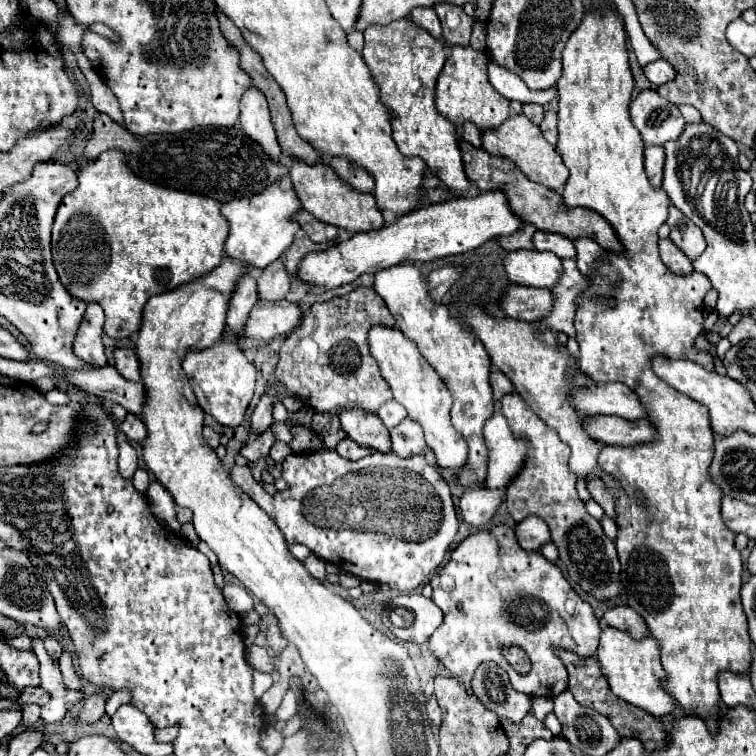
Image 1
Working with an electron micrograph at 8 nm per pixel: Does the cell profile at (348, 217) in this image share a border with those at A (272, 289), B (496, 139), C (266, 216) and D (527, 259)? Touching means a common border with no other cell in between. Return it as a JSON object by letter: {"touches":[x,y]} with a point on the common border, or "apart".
{"A":"apart","B":"apart","C":{"touches":[297,197]},"D":"apart"}

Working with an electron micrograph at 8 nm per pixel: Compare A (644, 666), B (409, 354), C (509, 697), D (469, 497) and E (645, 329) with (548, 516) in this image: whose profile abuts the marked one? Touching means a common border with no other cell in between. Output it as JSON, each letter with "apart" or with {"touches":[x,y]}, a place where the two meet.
{"A":"apart","B":"apart","C":"apart","D":{"touches":[504,497]},"E":{"touches":[620,565]}}

